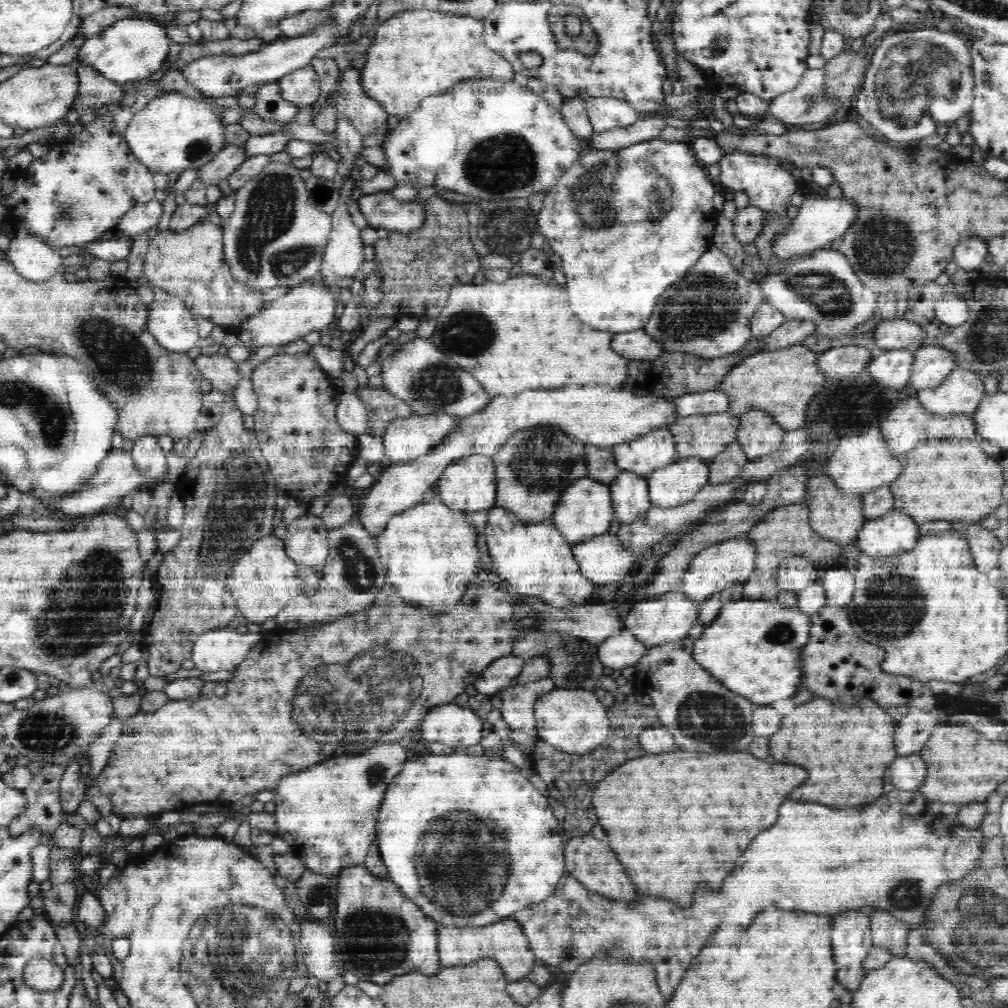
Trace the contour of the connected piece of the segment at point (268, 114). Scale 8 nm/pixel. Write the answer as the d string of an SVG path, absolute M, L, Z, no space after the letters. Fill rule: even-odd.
M277 81L261 83L254 96L255 111L260 118L270 122L290 122L298 112L298 107L286 102L281 95Z

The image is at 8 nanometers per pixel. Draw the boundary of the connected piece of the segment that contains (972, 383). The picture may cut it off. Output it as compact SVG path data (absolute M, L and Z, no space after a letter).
M954 368L939 386L918 389L916 399L934 414L973 414L985 400L984 378L965 368Z

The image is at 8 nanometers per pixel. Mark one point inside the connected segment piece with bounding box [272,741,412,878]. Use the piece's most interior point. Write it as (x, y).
(327, 813)

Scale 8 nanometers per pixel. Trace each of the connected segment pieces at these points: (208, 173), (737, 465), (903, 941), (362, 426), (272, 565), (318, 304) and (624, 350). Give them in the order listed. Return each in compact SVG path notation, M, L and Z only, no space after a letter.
M227 144L226 148L218 152L217 157L210 164L198 169L197 179L204 186L216 186L221 180L227 179L248 158L244 145Z
M737 441L727 445L726 450L718 453L708 462L709 465L709 484L724 484L740 476L742 468L749 461L742 450L742 445Z
M876 909L869 917L874 947L889 947L896 958L906 955L907 940L912 928L881 909Z
M341 392L340 396L336 410L339 426L357 437L366 434L368 416L362 400L352 392Z
M273 534L254 542L250 552L234 563L227 576L227 586L230 594L234 594L242 621L262 624L264 620L274 618L294 596L298 596L300 582L296 576L296 565L286 554L283 540Z
M300 284L290 287L287 293L266 304L256 316L248 318L248 322L240 328L240 332L232 333L233 338L246 348L288 345L302 339L309 332L321 330L334 322L337 301L332 287L324 284Z
M638 329L629 333L615 334L612 340L614 350L618 355L626 356L626 359L654 360L664 354L664 343L646 334L646 331Z

